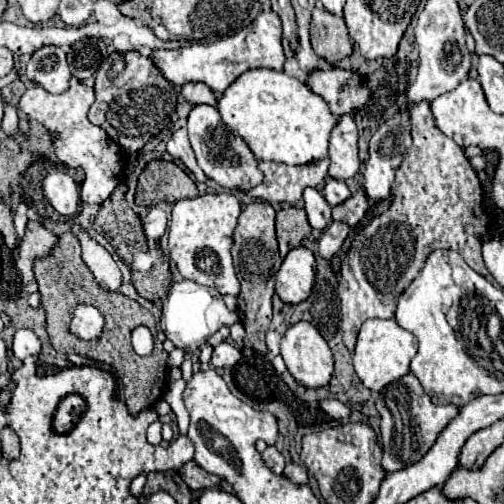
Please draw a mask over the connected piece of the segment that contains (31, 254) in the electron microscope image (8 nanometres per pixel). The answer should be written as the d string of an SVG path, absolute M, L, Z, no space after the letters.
M28 222L26 228L26 236L22 246L18 248L18 262L16 268L20 272L22 278L22 286L26 292L36 292L38 284L32 272L32 262L44 254L48 254L52 250L52 246L58 242L56 234L52 230L48 230L46 226L38 224L38 222Z

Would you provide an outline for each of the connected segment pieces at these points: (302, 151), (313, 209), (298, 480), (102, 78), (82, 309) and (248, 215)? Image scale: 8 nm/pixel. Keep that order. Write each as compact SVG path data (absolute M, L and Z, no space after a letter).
M256 68L246 70L232 82L218 100L222 122L244 138L258 160L282 164L308 164L326 158L328 138L336 126L328 104L298 78L284 72Z
M304 188L304 210L308 214L308 222L314 230L322 232L332 214L332 206L328 206L326 198L316 188Z
M288 464L288 466L284 468L284 476L286 476L288 480L292 480L296 486L304 486L304 484L308 484L308 476L306 476L304 466Z
M112 52L104 58L100 70L96 72L94 92L96 102L88 114L90 122L100 126L126 152L138 152L152 138L168 130L174 120L176 90L152 64L152 60L140 52Z
M80 304L74 310L74 318L70 322L70 330L78 338L82 338L82 340L96 340L102 334L102 326L104 326L104 318L102 318L102 314L96 308Z
M252 202L248 204L238 218L238 226L234 230L234 268L238 274L238 280L242 284L242 292L238 296L238 304L244 312L244 328L246 336L252 342L252 348L258 354L268 352L264 344L264 334L270 328L272 322L272 296L274 296L274 276L282 264L282 258L278 254L276 244L276 232L274 232L274 208L268 202Z

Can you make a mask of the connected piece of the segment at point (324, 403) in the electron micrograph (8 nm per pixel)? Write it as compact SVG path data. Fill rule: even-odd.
M326 398L326 400L320 400L318 402L318 406L328 414L328 416L332 416L332 418L348 418L350 416L350 408L348 406L344 406L342 402L338 402L338 400L334 400L334 398Z

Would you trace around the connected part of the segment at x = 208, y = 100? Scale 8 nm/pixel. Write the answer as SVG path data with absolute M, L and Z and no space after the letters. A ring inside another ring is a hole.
M188 82L182 86L182 94L190 104L216 104L216 94L204 82Z

